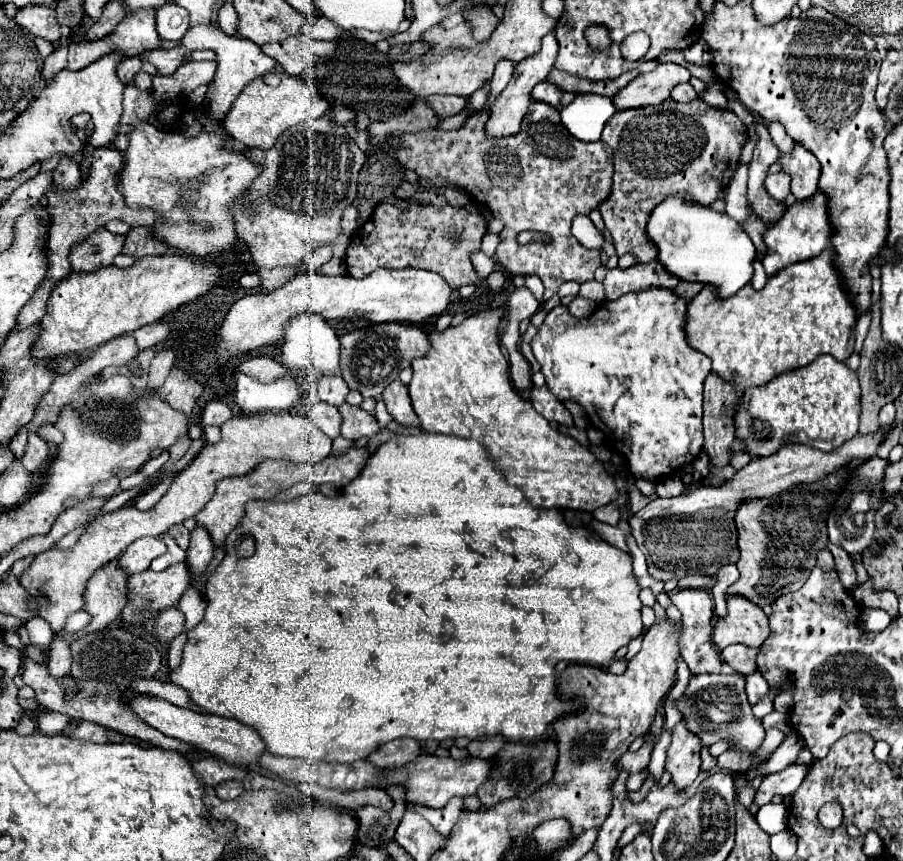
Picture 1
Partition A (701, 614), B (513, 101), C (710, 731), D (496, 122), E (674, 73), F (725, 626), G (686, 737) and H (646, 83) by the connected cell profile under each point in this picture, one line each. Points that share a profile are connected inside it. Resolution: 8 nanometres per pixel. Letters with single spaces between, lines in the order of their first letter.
A
B D
C
E H
F
G

